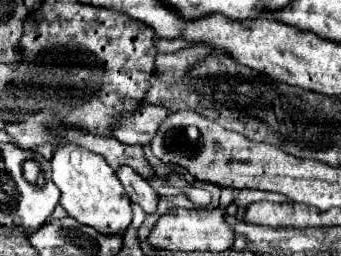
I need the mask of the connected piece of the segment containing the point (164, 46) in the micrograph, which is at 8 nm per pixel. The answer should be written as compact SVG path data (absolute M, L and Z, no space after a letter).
M157 38L157 40L155 40L155 46L157 46L159 52L169 54L169 52L177 52L177 50L181 50L181 48L193 46L193 42L189 42L189 40L161 40L161 38Z

